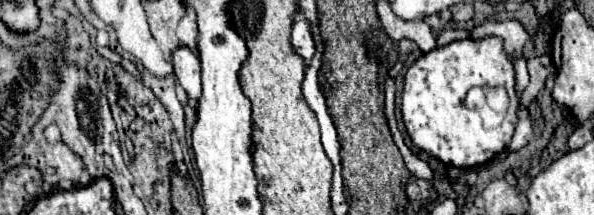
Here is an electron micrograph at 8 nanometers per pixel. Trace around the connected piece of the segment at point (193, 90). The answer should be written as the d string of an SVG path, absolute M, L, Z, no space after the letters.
M181 46L173 52L173 72L177 82L187 92L191 102L197 102L201 96L201 72L199 72L199 58L191 52L191 48Z

